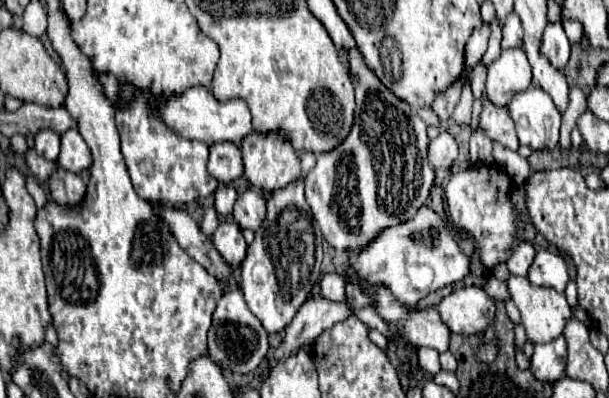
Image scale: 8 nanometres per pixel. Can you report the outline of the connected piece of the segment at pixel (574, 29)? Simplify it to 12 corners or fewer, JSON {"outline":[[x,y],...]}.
{"outline":[[564,19],[570,43],[580,45],[584,37],[580,23]]}

